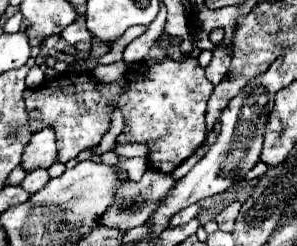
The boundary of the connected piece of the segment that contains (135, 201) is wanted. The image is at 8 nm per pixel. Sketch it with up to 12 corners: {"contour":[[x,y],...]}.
{"contour":[[148,168],[122,184],[102,224],[128,230],[144,224],[176,186]]}

